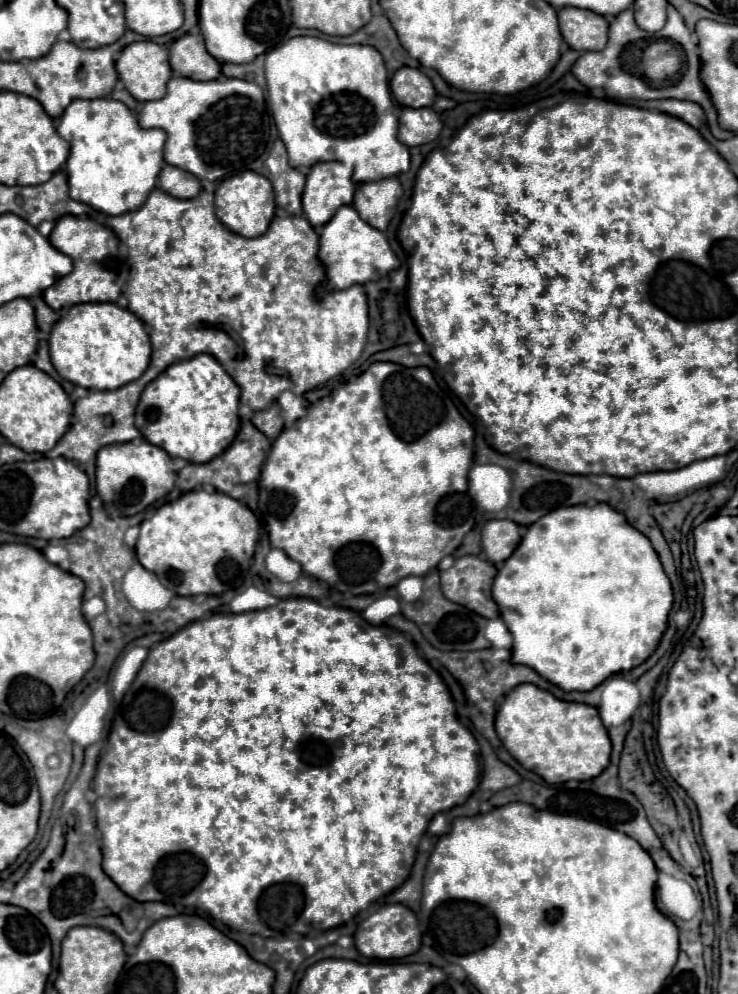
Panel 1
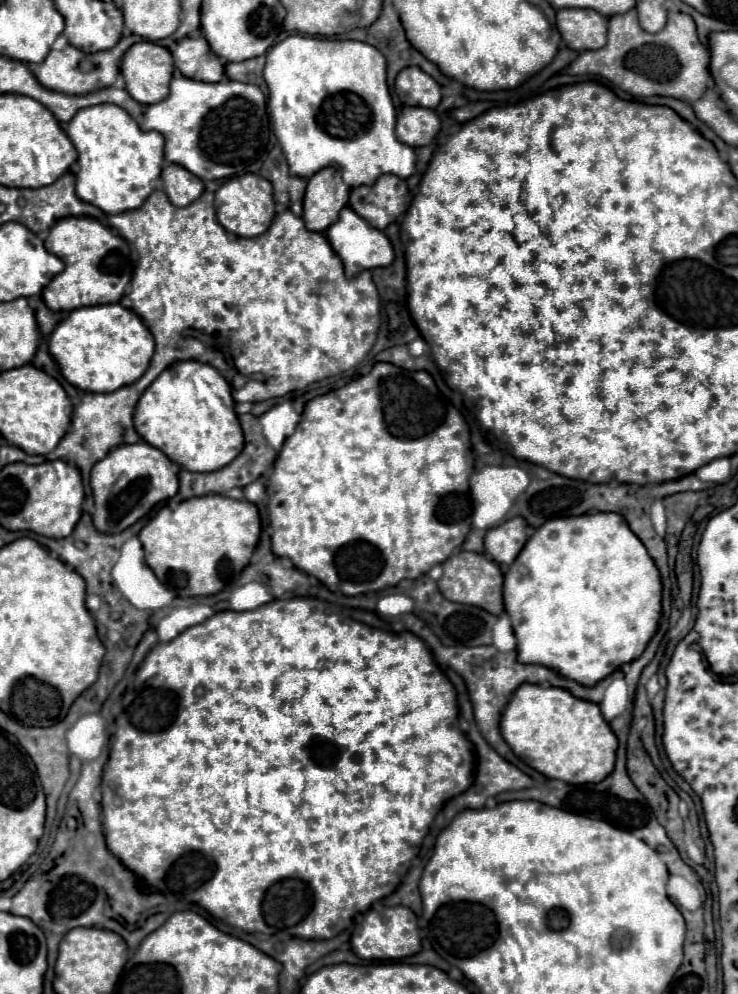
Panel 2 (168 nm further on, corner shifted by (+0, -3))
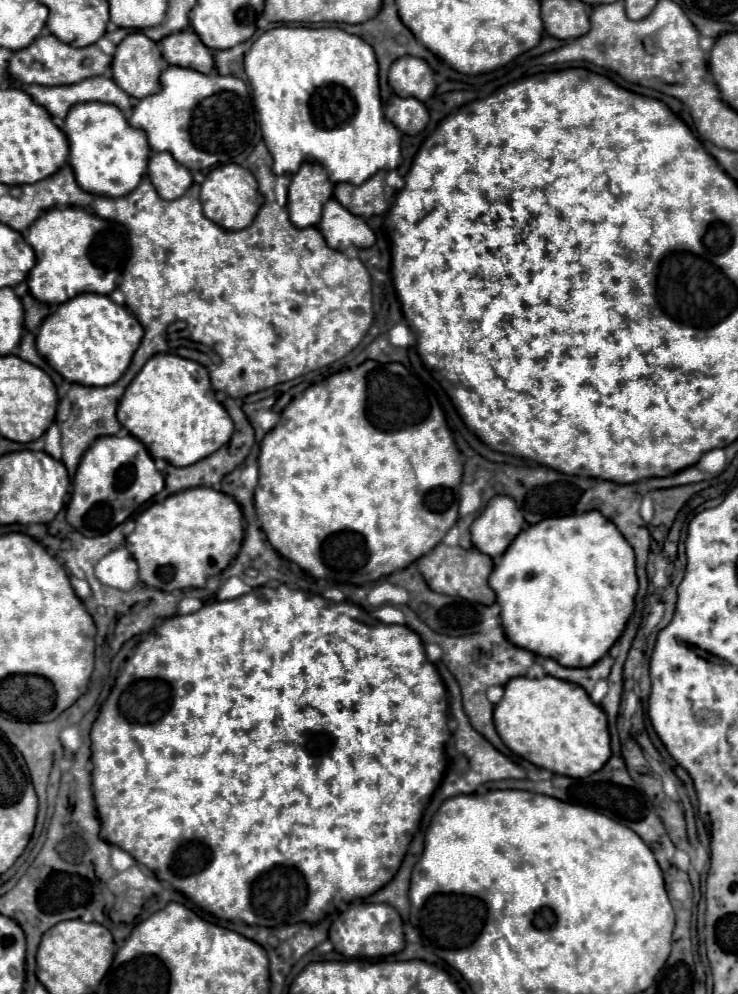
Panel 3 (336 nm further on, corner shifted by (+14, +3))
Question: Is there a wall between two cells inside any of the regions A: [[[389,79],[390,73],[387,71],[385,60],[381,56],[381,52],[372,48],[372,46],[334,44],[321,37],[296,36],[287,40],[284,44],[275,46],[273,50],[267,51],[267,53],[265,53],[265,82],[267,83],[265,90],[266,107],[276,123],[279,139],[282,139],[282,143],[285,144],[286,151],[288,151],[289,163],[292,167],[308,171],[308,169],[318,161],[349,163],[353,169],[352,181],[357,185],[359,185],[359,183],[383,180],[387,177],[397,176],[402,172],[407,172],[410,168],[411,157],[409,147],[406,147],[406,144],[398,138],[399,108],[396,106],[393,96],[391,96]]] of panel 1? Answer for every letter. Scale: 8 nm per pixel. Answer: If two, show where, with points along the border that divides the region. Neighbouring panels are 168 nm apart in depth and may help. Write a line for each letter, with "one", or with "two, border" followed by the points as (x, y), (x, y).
A: one

